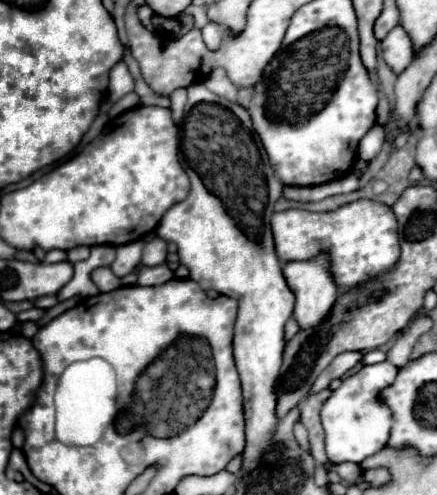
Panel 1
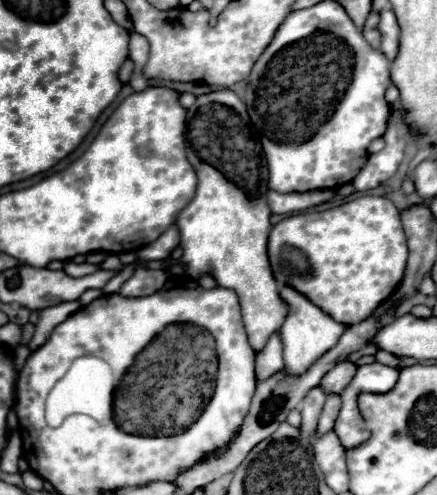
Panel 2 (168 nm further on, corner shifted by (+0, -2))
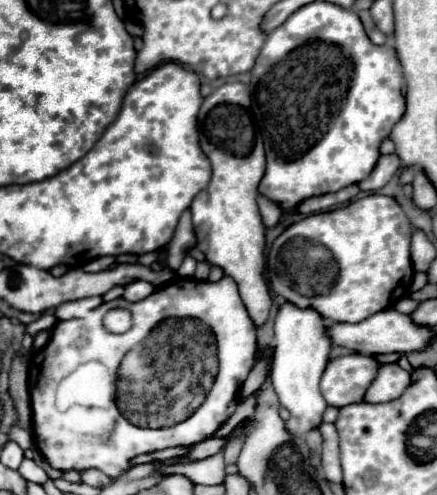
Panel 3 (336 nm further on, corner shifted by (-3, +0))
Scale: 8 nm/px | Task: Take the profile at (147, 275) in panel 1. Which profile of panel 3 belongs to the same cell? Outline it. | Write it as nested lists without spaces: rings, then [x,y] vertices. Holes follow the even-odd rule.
[[[135,281],[135,283],[129,283],[129,285],[125,287],[123,297],[125,297],[127,301],[135,303],[135,301],[145,299],[145,297],[147,297],[147,295],[151,295],[153,291],[155,291],[155,287],[153,287],[151,283],[147,283],[147,281]]]

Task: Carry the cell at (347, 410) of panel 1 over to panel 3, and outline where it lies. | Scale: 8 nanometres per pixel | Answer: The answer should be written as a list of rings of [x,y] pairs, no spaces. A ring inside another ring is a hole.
[[[397,363],[381,365],[375,381],[367,389],[365,399],[369,403],[393,401],[393,399],[397,399],[407,389],[409,383],[411,383],[411,375],[407,371],[403,371]]]

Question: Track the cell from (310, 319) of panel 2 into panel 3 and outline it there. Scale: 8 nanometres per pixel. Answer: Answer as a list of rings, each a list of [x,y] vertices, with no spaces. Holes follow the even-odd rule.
[[[283,303],[283,307],[277,313],[275,319],[275,351],[273,351],[273,373],[271,373],[271,383],[275,387],[275,393],[279,397],[279,403],[289,411],[289,419],[285,423],[287,433],[291,435],[305,435],[307,431],[313,431],[321,425],[323,411],[327,409],[327,403],[319,391],[319,379],[325,371],[325,365],[329,361],[329,351],[331,351],[331,339],[325,335],[327,323],[315,309],[299,309],[291,303]]]

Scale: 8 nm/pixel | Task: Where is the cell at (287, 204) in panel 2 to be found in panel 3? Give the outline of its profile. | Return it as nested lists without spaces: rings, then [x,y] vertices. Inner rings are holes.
[[[259,195],[259,197],[257,197],[257,207],[259,207],[259,213],[261,213],[261,221],[263,221],[263,225],[265,225],[267,229],[275,227],[277,221],[279,221],[279,217],[281,217],[281,213],[283,213],[283,211],[279,209],[279,205],[273,203],[271,199]]]

